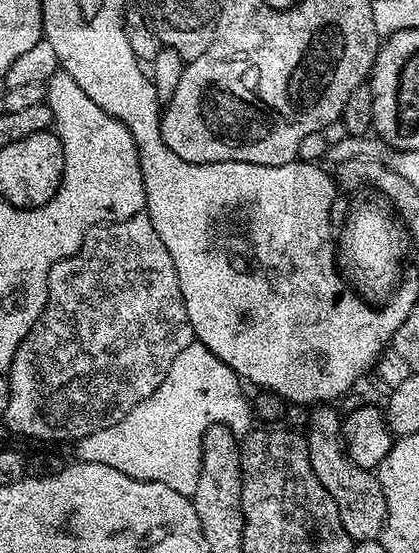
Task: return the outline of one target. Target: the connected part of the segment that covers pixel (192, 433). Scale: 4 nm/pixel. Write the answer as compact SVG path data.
M194 340L173 363L169 363L169 371L165 379L161 379L161 387L153 391L129 415L125 415L119 421L113 421L109 427L98 429L87 437L80 437L74 446L75 457L80 461L92 461L93 463L105 463L105 467L113 467L133 479L152 481L153 483L165 483L177 495L185 495L194 498L197 491L197 479L201 475L201 451L203 450L203 436L210 425L225 425L232 433L242 435L248 432L255 419L253 407L251 409L247 397L243 394L244 382L231 370L209 347Z

